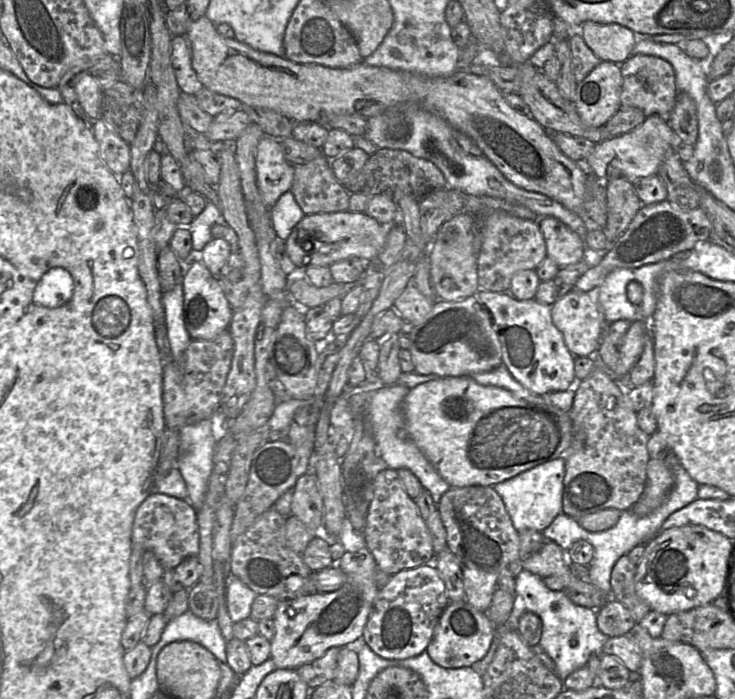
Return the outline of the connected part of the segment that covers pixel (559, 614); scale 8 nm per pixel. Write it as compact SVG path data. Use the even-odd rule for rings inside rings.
M522 570L516 576L516 589L511 615L508 621L502 626L506 626L506 628L512 630L518 630L519 618L523 613L528 611L537 614L542 621L542 635L538 644L540 644L547 655L554 661L556 673L562 681L564 681L572 672L587 665L589 659L593 655L600 656L601 654L604 654L602 653L602 648L609 639L609 636L603 634L597 626L597 610L573 603L562 590L551 590L545 585L541 577L527 570ZM573 638L577 641L575 646L571 646L571 640Z

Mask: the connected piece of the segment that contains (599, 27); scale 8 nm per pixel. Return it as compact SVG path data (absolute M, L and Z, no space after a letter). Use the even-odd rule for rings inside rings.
M583 23L579 34L587 47L602 62L621 65L632 54L638 35L619 24Z

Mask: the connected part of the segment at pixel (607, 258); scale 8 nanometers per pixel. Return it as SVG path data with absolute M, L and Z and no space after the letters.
M667 200L642 205L625 232L611 249L604 251L576 281L573 289L591 292L617 268L638 268L668 260L675 254L691 250L698 241L713 240L713 225L701 208L681 209Z

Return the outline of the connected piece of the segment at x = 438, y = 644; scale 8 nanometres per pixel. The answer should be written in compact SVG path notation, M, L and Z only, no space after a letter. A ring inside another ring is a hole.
M466 599L449 601L434 628L433 636L426 648L430 658L445 668L471 667L488 652L496 627L486 612L478 610Z

